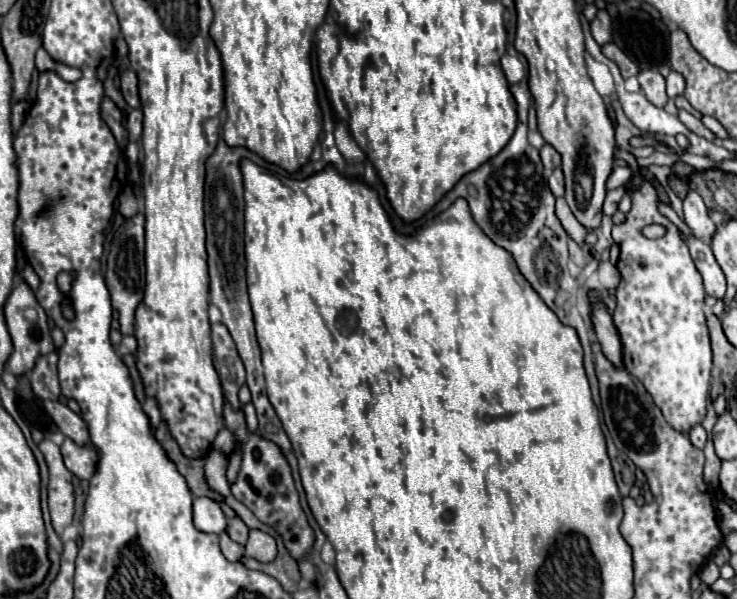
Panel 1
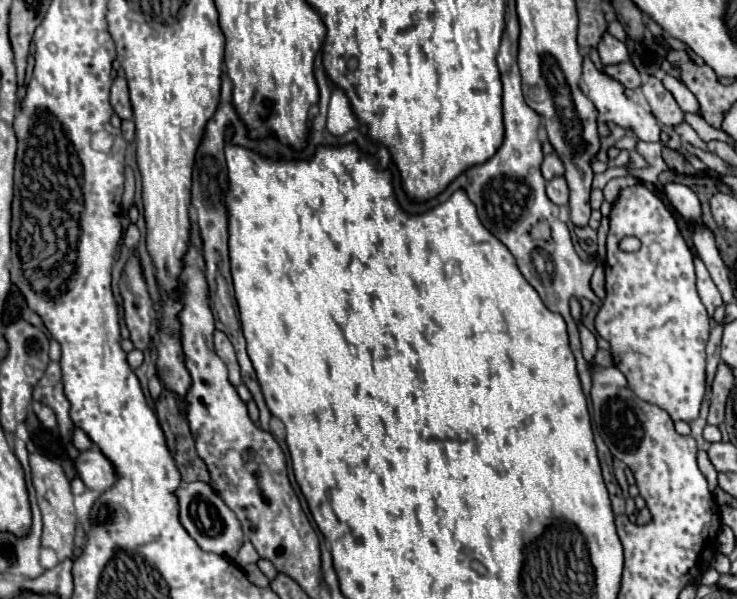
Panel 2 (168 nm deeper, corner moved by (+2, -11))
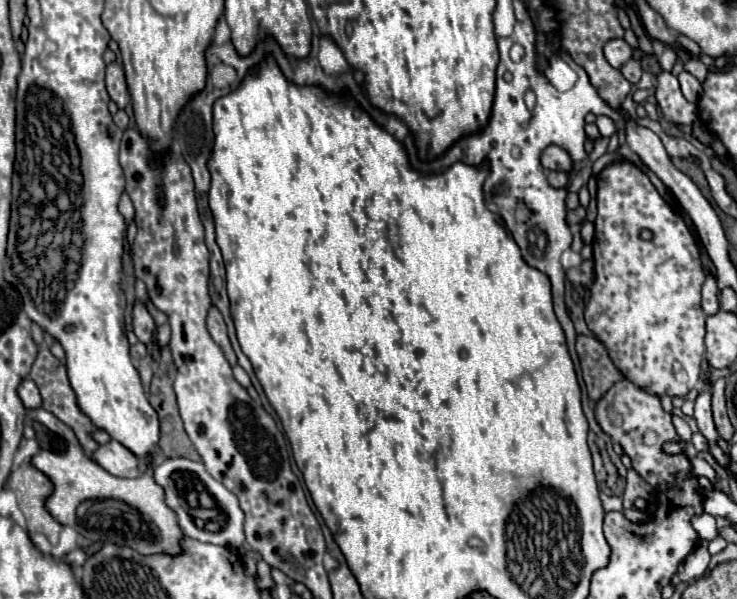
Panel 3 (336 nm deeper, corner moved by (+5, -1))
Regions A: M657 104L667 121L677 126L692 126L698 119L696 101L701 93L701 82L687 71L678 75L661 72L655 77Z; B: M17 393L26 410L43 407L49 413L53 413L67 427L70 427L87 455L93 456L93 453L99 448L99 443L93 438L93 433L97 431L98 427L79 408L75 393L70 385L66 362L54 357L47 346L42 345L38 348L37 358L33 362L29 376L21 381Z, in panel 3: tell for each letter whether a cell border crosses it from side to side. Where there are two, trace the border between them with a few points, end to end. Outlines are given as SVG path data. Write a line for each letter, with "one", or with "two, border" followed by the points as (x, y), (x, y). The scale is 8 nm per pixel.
A: two, border (677, 77), (682, 94), (688, 100), (695, 103)
B: two, border (28, 378), (36, 384), (41, 406)

